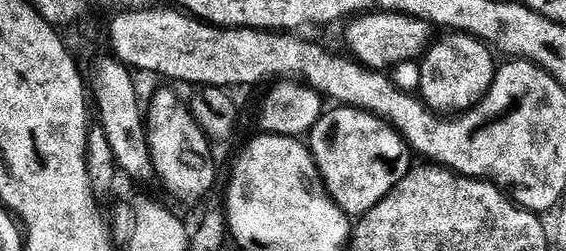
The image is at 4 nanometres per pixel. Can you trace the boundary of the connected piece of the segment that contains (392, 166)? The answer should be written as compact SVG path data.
M344 106L345 108L335 108L331 111L329 109L324 111L316 125L314 125L313 129L309 132L307 136L307 145L309 150L311 151L311 155L316 164L318 172L322 178L325 189L328 194L334 199L338 207L344 211L351 218L360 218L365 215L366 212L369 212L370 209L374 208L378 204L379 201L382 201L383 198L386 197L386 194L389 192L393 192L395 185L401 181L406 174L409 173L410 169L413 167L413 162L409 160L409 156L411 157L411 150L409 146L406 144L406 141L403 139L400 132L394 130L384 119L377 120L376 116L373 115L375 113L359 109L355 106Z

